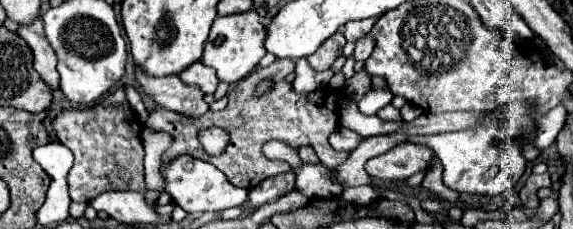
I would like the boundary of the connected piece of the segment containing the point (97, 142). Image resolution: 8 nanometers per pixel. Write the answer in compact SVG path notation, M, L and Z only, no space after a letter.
M117 87L113 93L109 93L105 99L101 99L97 105L87 107L87 109L61 109L55 119L51 119L51 129L57 137L59 143L63 143L67 149L73 151L75 161L73 167L67 175L67 185L69 185L69 195L73 201L93 201L97 195L103 191L137 191L145 195L145 201L149 205L155 205L157 193L149 191L143 179L143 145L141 145L141 129L143 123L137 119L133 109L127 103L127 97L123 93L123 87Z

